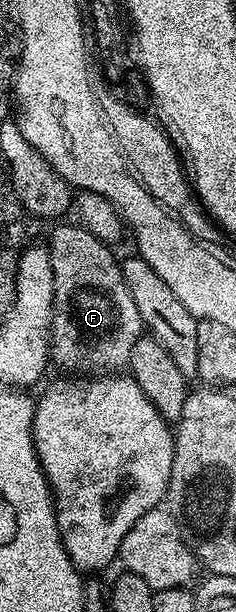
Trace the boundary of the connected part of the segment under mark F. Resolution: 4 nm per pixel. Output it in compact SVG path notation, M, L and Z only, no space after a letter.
M60 221L55 224L52 236L46 240L48 260L54 273L54 306L50 328L50 359L64 371L76 373L120 373L131 364L136 353L136 344L145 334L146 328L126 289L122 277L121 260L112 256L113 248L100 240L83 225Z

